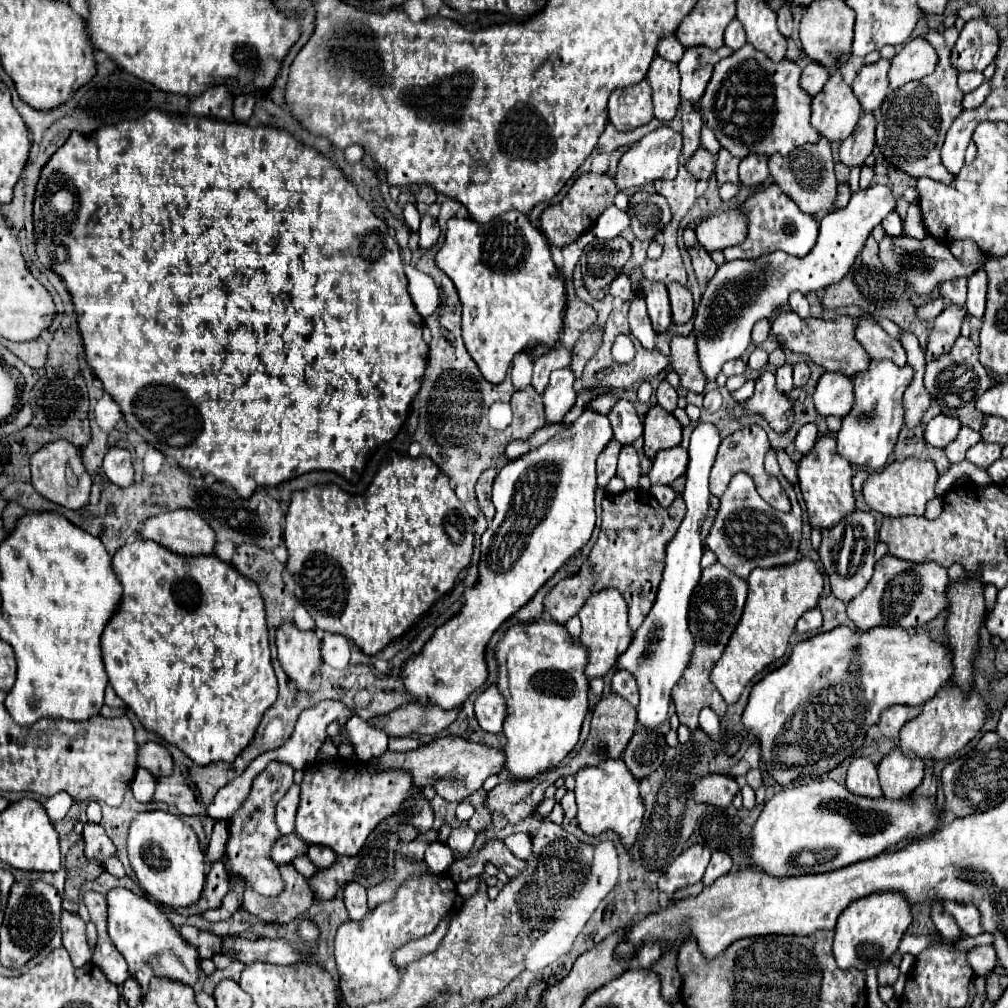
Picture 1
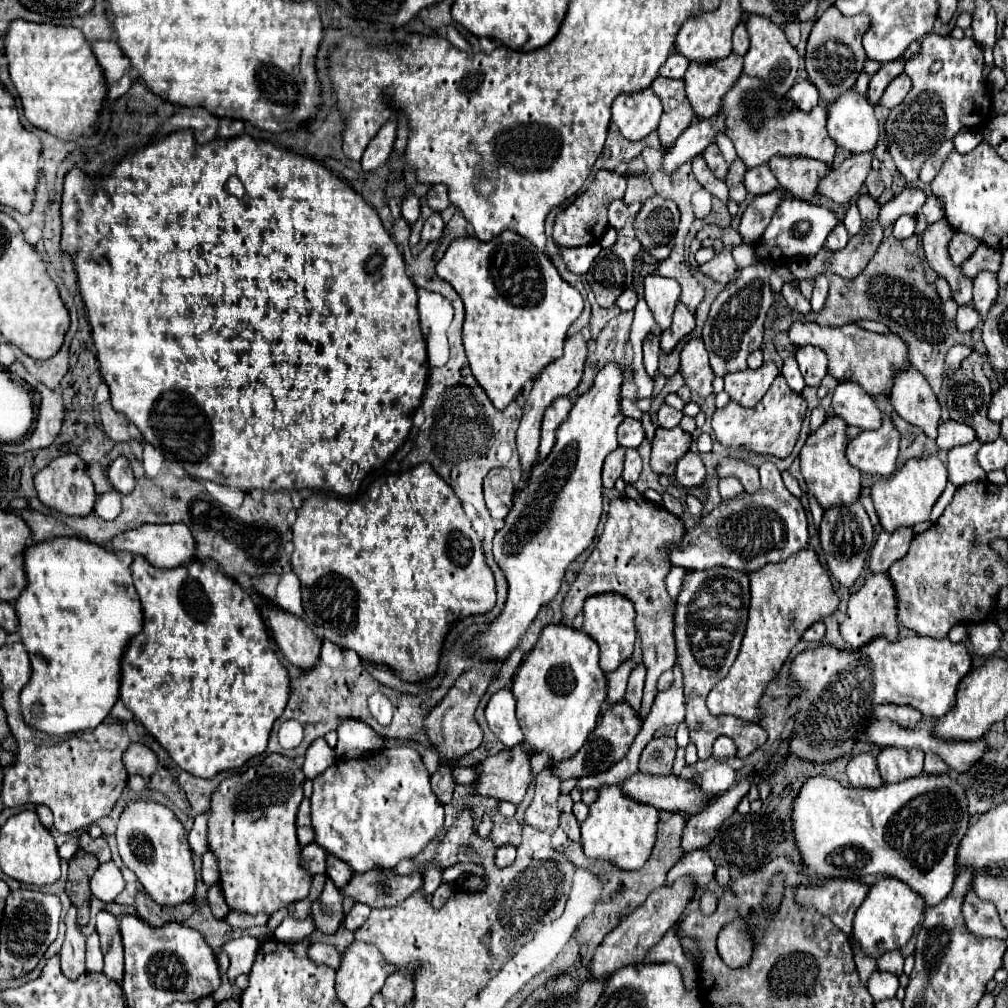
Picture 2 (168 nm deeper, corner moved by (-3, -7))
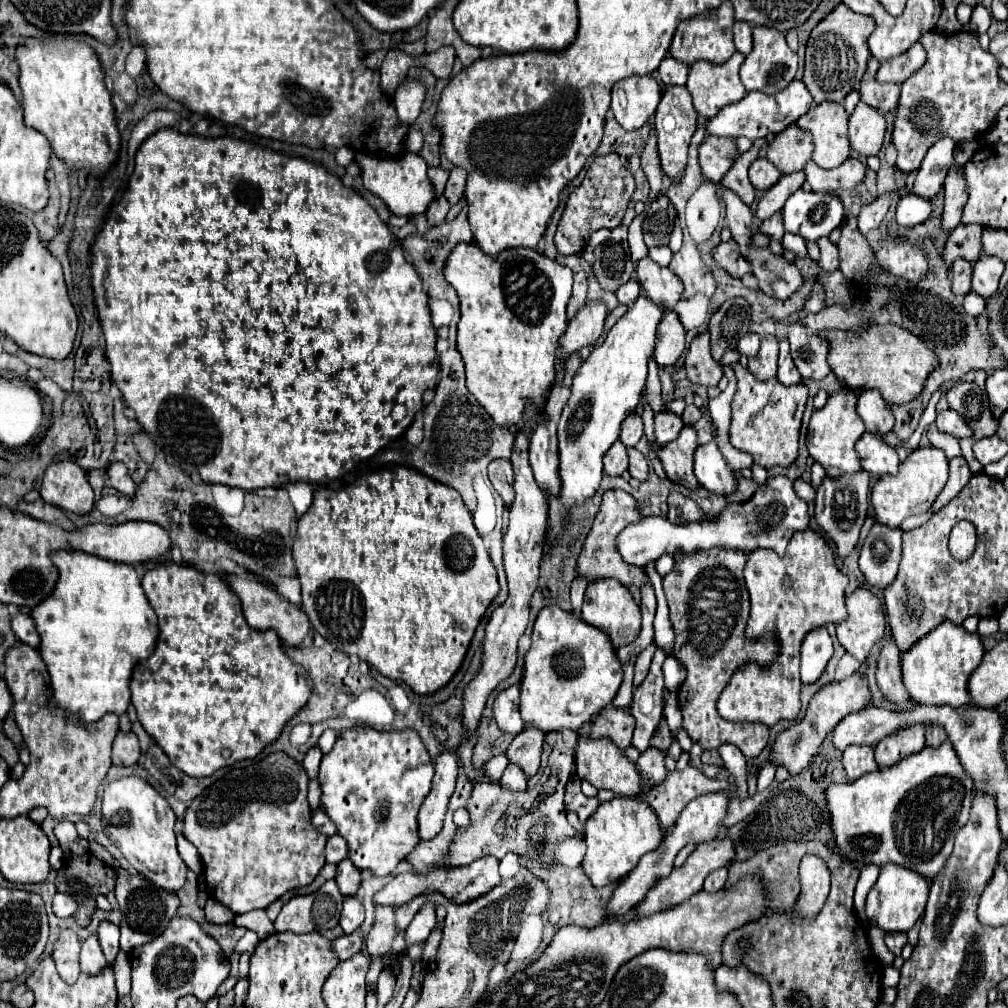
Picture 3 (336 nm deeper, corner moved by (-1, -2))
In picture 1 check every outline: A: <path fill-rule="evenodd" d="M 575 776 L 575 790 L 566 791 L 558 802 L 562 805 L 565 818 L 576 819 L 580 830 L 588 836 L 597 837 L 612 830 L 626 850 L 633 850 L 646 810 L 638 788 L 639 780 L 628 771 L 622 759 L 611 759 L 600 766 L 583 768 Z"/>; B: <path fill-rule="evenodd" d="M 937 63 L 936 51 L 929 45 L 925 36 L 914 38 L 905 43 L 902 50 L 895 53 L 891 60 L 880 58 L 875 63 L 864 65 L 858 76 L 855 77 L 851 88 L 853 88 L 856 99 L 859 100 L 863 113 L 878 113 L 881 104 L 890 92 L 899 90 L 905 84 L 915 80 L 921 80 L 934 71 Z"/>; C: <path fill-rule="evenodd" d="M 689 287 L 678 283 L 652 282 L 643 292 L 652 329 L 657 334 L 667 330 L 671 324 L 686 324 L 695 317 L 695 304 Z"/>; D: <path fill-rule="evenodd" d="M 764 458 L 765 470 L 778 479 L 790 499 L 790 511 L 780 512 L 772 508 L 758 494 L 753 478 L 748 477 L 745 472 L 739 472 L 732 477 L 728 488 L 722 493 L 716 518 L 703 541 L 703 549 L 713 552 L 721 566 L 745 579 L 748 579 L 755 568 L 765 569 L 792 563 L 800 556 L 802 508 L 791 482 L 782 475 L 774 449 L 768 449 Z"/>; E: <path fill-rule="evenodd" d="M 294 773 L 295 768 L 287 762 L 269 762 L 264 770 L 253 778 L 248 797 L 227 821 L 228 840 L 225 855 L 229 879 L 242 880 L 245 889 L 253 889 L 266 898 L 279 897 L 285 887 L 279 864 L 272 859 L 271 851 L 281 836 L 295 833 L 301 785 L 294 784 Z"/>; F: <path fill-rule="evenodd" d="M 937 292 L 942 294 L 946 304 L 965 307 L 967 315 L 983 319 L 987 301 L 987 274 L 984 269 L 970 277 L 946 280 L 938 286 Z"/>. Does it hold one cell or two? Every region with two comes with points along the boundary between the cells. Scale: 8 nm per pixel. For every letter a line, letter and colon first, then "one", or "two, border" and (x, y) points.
A: two, border (573, 790), (576, 803), (575, 818)
B: two, border (891, 60), (886, 75), (890, 91)
C: two, border (667, 285), (669, 304), (672, 323)
D: one
E: two, border (294, 784), (277, 802), (275, 807), (275, 824), (282, 835)
F: two, border (967, 277), (966, 292), (965, 306)

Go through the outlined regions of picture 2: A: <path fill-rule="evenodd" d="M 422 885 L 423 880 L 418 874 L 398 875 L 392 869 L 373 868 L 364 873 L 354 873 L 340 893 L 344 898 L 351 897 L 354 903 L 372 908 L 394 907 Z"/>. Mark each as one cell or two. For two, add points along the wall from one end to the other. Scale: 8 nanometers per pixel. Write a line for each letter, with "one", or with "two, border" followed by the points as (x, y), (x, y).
A: one

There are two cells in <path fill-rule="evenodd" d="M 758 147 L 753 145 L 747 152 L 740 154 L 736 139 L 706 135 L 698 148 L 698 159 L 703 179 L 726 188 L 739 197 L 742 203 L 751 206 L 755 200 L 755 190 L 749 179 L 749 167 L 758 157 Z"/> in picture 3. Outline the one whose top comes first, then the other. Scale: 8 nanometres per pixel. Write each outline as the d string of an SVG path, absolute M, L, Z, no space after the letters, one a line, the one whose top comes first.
M706 135L698 148L703 179L720 185L721 178L731 169L739 155L736 139Z
M753 145L747 152L740 154L731 169L723 175L720 186L739 197L742 203L751 206L755 200L755 190L749 179L749 167L758 157L758 147Z

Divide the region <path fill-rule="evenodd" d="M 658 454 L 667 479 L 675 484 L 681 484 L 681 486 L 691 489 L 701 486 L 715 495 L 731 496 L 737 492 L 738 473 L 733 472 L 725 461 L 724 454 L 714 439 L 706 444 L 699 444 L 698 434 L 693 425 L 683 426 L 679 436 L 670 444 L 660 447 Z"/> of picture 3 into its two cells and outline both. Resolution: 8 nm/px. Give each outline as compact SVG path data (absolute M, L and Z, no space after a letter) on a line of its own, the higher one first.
M686 425L673 442L660 447L658 454L669 481L691 489L700 486L694 475L694 452L698 446L697 431L693 425Z
M714 439L694 452L694 475L701 487L715 495L731 496L737 492L738 473L725 461Z

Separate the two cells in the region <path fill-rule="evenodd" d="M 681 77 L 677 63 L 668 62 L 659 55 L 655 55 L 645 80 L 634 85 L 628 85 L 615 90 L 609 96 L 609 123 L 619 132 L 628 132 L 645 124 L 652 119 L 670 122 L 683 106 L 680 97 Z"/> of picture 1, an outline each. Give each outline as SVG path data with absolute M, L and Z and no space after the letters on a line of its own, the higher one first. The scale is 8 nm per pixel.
M655 55L645 79L652 88L654 119L670 122L683 106L677 63Z
M649 82L628 85L615 90L609 96L609 123L619 132L628 132L651 123L653 114L653 93Z

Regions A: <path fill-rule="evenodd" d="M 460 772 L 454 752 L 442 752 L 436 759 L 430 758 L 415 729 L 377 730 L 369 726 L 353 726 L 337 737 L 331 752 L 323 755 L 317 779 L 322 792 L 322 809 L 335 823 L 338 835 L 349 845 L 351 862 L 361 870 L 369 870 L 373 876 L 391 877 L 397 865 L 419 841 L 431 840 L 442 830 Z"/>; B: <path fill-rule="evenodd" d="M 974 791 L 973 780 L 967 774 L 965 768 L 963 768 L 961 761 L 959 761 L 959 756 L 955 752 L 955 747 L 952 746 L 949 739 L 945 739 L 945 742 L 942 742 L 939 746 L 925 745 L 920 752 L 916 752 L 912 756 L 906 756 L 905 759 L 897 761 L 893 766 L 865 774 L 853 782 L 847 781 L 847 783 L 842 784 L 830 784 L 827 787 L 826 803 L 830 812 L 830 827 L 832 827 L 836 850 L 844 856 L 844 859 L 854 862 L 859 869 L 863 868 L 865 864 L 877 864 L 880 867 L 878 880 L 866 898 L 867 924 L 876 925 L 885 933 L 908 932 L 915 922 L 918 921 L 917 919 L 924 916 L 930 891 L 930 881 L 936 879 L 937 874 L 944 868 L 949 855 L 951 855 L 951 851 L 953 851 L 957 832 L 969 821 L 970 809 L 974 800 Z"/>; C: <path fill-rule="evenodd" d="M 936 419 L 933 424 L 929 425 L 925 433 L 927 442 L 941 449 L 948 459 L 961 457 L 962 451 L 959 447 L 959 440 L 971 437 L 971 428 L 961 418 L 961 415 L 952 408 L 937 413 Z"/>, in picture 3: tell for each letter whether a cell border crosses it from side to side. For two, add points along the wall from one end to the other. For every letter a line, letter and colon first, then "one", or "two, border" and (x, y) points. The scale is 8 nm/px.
A: two, border (434, 759), (430, 789), (416, 815), (417, 834), (420, 840)
B: two, border (879, 866), (887, 862), (897, 863), (913, 869), (930, 880)
C: two, border (934, 422), (938, 429), (959, 439)

